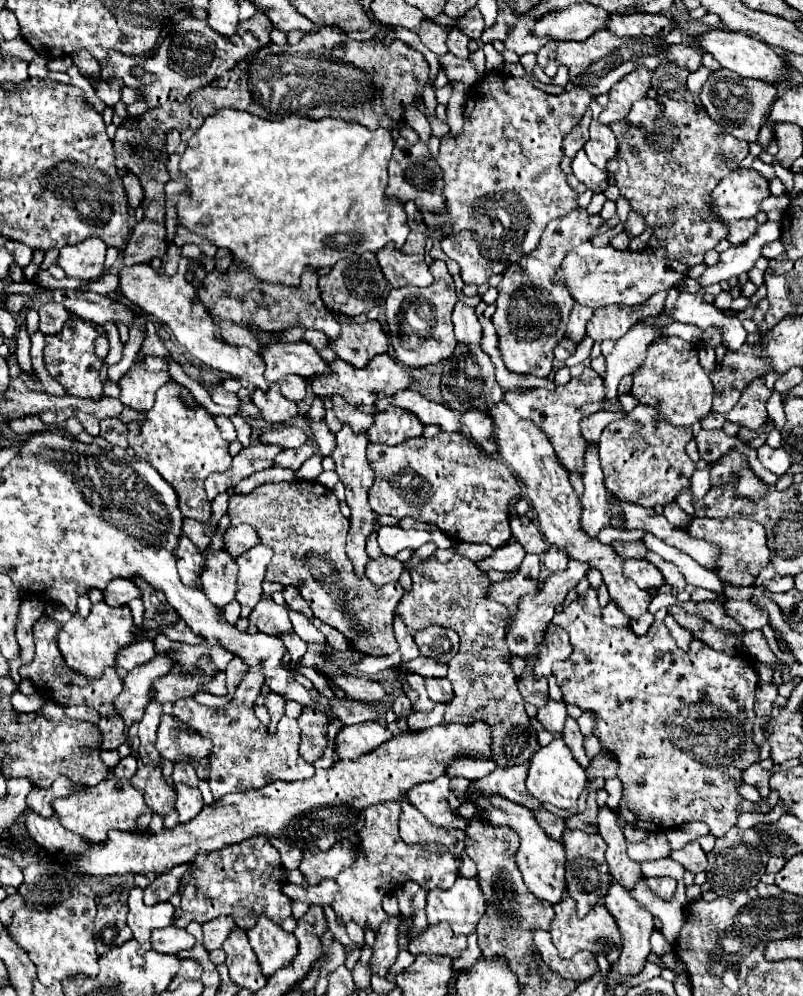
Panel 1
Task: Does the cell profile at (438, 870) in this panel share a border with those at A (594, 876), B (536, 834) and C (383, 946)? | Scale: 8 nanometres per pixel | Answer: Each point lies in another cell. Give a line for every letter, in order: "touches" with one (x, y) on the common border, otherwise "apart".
A: apart
B: apart
C: touches (381, 923)

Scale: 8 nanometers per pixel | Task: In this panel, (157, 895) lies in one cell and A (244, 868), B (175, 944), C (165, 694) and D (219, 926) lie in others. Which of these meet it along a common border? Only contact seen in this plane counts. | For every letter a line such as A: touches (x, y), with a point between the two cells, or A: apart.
A: touches (181, 877)
B: apart
C: apart
D: apart

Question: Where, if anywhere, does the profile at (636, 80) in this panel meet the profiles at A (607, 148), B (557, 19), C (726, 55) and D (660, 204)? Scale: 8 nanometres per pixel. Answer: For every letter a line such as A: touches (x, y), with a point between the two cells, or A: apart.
A: touches (601, 122)
B: apart
C: apart
D: touches (629, 111)

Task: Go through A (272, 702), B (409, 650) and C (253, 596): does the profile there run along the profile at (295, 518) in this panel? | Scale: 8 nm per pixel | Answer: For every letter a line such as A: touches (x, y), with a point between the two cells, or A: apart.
A: apart
B: touches (394, 632)
C: touches (270, 560)

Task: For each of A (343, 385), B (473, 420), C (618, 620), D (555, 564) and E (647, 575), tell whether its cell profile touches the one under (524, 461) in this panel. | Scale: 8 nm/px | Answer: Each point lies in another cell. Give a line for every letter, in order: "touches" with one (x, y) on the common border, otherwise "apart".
A: apart
B: touches (494, 432)
C: touches (620, 610)
D: touches (562, 549)
E: touches (631, 579)

